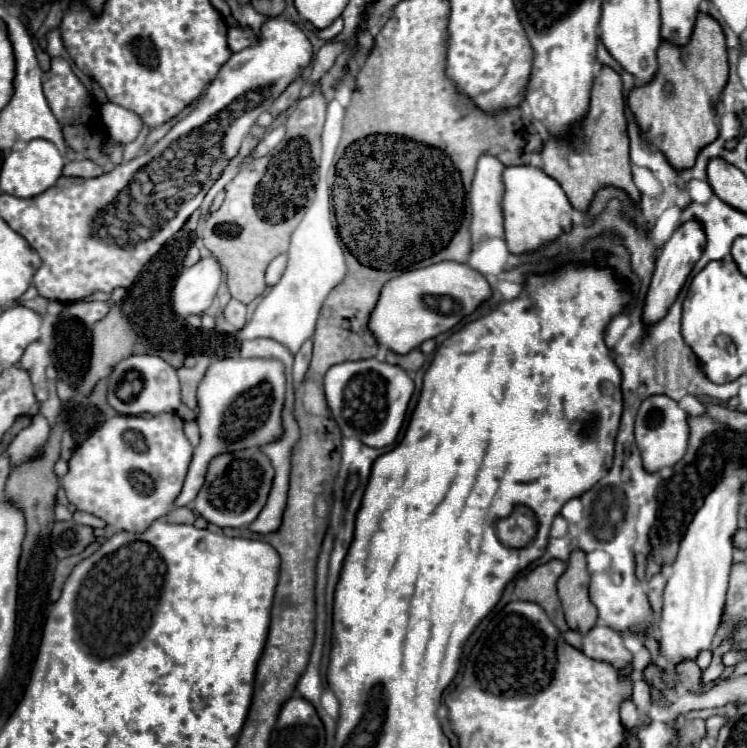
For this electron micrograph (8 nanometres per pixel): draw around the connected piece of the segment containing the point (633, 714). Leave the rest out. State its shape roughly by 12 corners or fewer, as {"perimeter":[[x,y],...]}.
{"perimeter":[[633,701],[621,705],[621,719],[627,729],[639,723]]}

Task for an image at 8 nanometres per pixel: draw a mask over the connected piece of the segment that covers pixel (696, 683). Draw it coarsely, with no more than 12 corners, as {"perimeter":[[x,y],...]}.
{"perimeter":[[679,661],[679,687],[691,693],[701,691],[701,669],[695,661]]}

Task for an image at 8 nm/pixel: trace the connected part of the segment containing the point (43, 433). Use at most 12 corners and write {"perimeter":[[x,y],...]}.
{"perimeter":[[41,413],[7,447],[11,469],[45,447],[51,427]]}

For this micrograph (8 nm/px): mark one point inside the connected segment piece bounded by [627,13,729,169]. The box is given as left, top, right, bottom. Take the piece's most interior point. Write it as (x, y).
(676, 110)

